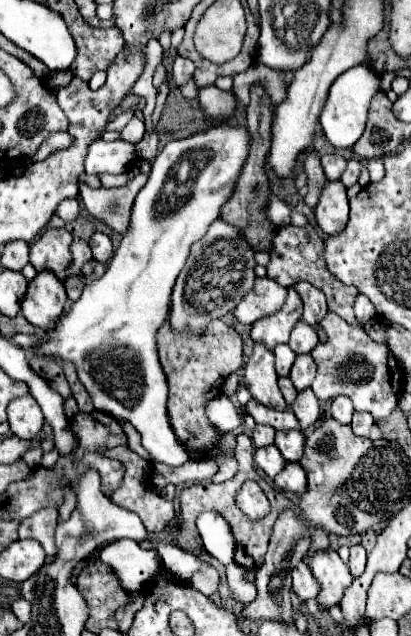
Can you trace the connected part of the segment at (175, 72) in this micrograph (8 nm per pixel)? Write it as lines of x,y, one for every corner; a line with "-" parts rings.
176,56
174,60
174,66
172,66
172,80
176,86
182,86
186,84
194,74
194,62
188,60
188,58
182,58
182,56

